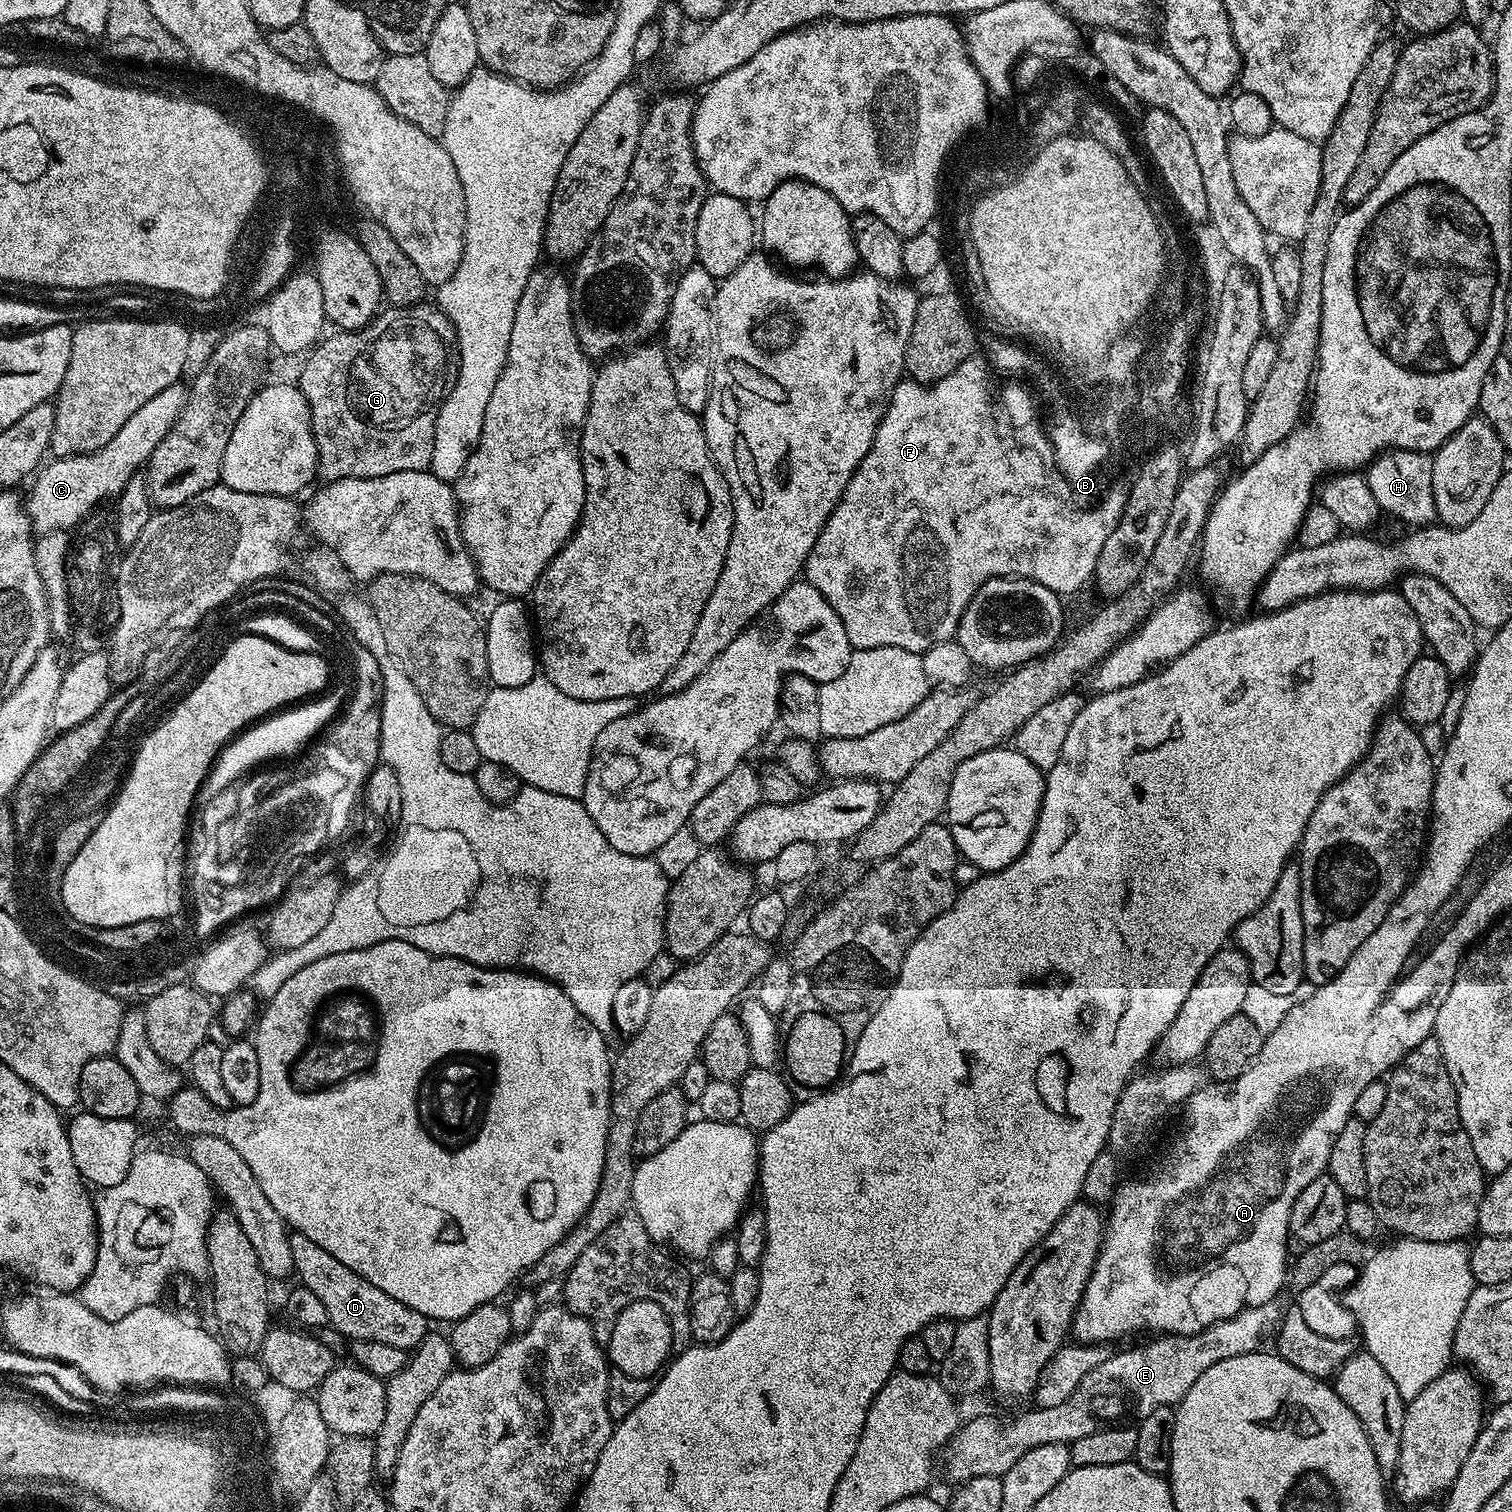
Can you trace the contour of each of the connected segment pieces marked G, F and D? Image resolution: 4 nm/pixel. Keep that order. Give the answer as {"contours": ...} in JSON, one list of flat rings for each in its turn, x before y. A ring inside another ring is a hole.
{"contours":[[[431,303,413,304,411,308,385,307,369,324,359,330,340,330,327,340,321,339,316,347,307,353,308,361,300,372,298,386,310,406,312,415,312,433,318,446,318,472,325,481,341,480,342,478,382,478,386,474,394,474,402,470,418,470,423,472,431,469,434,454,434,430,440,404,446,395,446,385,450,380,450,369,454,364,454,345,456,328,448,321,448,315]],[[973,354,958,366,946,378,926,385,911,378,901,379,892,389,892,395,884,409,884,417,880,419,878,430,872,439,866,458,862,458,856,472,850,478,842,498,834,506,823,530,818,534,814,546,810,550,808,560,804,563,803,579,834,606,834,614,842,618,842,626,846,628,846,638,850,638,853,649,877,648,878,646,898,646,902,650,910,650,923,654,930,646,938,646,938,642,946,642,956,635,956,627,960,625,962,614,974,598,981,586,988,580,999,576,1017,576,1023,580,1033,580,1046,586,1061,598,1067,598,1071,592,1076,592,1084,583,1091,581,1096,575,1098,554,1102,554,1102,546,1106,546,1106,538,1118,526,1120,515,1128,501,1127,495,1113,493,1105,500,1104,508,1099,512,1077,512,1066,510,1061,504,1056,504,1052,496,1044,496,1040,492,1040,464,1036,464,1036,456,1028,456,1012,444,1000,441,992,430,987,409,987,393,985,391,984,366,988,363,983,355]],[[292,1232,290,1254,294,1254,294,1276,303,1287,314,1290,314,1295,326,1306,328,1323,349,1341,386,1342,386,1346,398,1346,405,1350,415,1350,425,1340,430,1331,427,1316,410,1310,398,1298,390,1298,386,1290,378,1290,374,1282,366,1282,362,1274,354,1274,350,1266,338,1262,330,1250,322,1250,318,1242,310,1242,306,1234]]]}

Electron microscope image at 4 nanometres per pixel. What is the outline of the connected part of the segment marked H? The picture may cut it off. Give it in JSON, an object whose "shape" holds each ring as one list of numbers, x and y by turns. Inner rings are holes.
{"shape":[[1389,449,1367,465,1364,477,1383,513,1390,513,1416,528,1435,519,1433,462,1429,453]]}

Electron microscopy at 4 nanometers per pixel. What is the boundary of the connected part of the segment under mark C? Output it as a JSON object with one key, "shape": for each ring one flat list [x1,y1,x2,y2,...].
{"shape":[[177,382,166,386,166,390,162,390,162,394,154,394,154,398,150,398,150,402,146,402,139,408,126,422,126,426,122,426,122,430,118,430,118,434,114,438,110,438,110,442,106,442,106,446,102,446,102,450,92,453,91,456,62,456,49,459,35,473,34,479,31,481,32,489,29,490,28,496,26,492,26,511,32,519,33,529,40,534,68,532,79,520,87,521,95,513,92,511,95,510,96,503,104,504,107,500,108,503,115,501,116,497,122,494,126,482,130,482,130,478,137,475,147,465,148,459,152,457,158,444,166,438,166,434,172,432,174,422,180,417,180,412,188,401,189,389,185,385,183,388,182,385,183,383]]}

